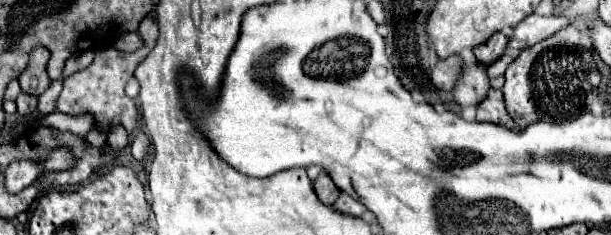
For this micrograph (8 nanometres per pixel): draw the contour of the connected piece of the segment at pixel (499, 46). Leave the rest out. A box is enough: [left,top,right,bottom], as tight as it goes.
[474,31,508,63]

